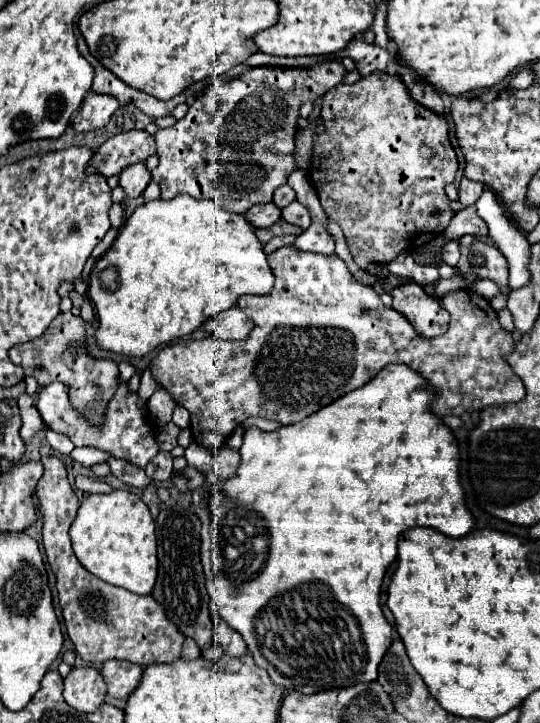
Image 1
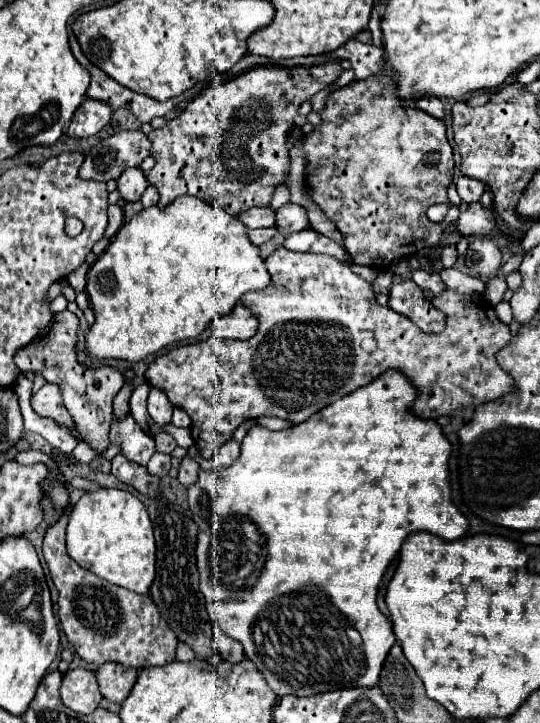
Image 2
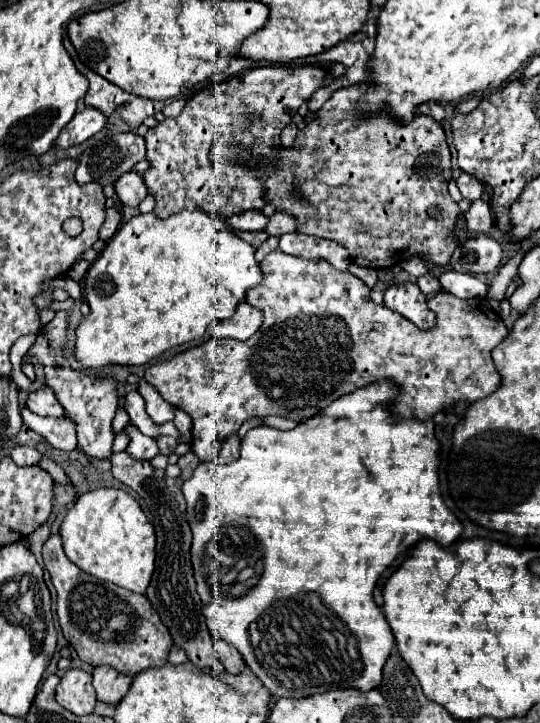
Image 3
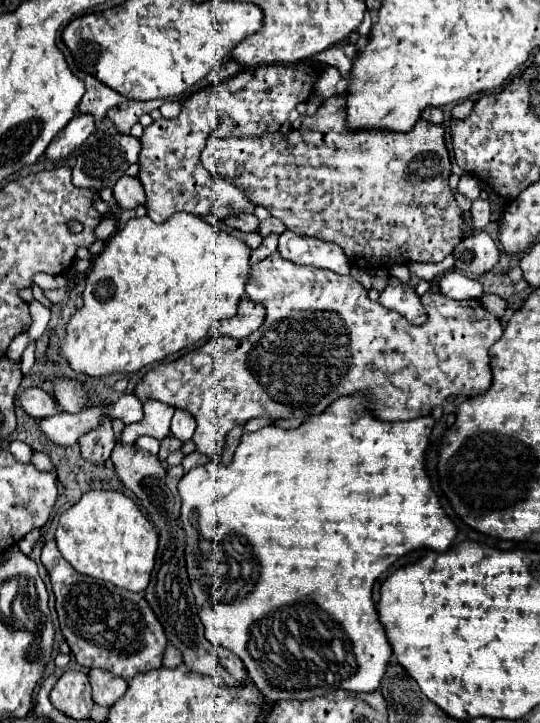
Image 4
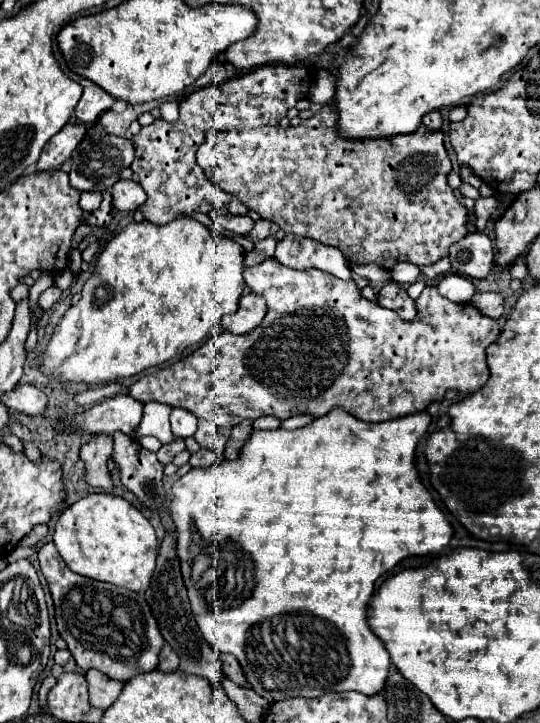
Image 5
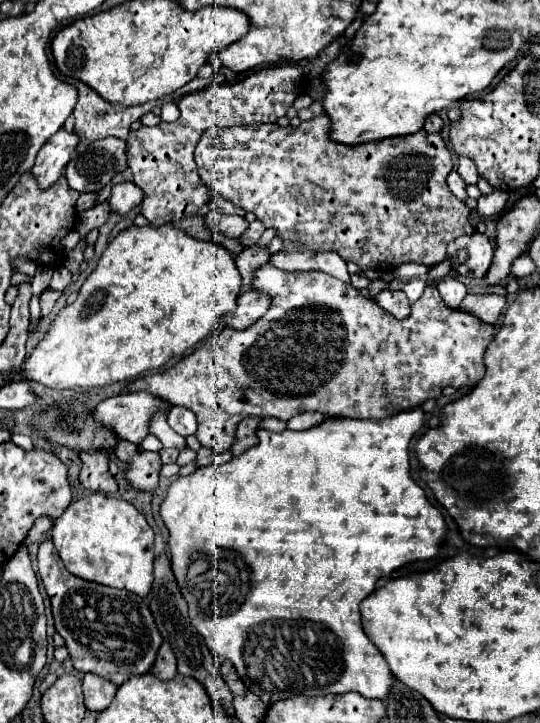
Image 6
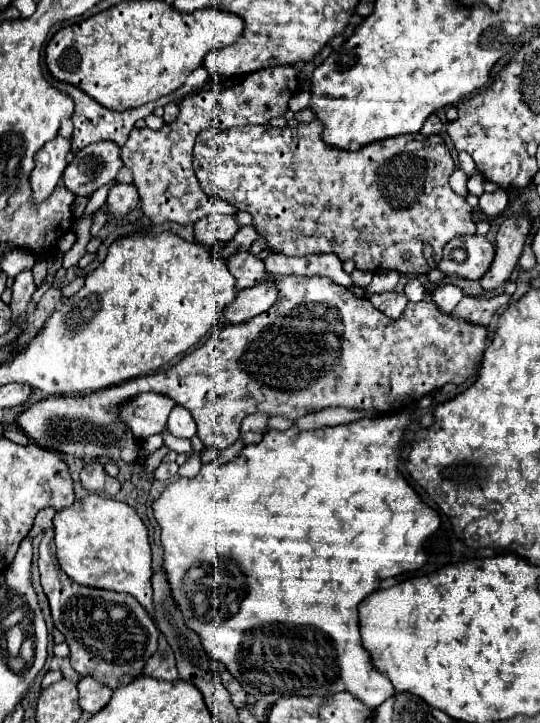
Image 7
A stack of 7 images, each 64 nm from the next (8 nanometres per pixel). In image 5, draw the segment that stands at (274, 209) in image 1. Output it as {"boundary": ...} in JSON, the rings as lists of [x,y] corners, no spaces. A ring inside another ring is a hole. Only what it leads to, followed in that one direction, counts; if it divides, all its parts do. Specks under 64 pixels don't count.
{"boundary":[[[214,212],[210,216],[218,226],[222,226],[234,234],[248,234],[254,226],[254,222],[248,216],[216,216]]]}

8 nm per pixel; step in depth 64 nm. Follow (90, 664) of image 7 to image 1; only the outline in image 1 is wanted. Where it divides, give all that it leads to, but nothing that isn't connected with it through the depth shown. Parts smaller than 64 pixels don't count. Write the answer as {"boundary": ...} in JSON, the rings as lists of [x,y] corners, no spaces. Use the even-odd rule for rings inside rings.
{"boundary":[[[42,456],[44,476],[38,480],[36,496],[44,514],[44,550],[48,564],[56,574],[56,588],[66,632],[84,662],[126,660],[142,668],[150,664],[168,664],[180,658],[184,636],[166,618],[164,610],[152,596],[138,596],[124,588],[112,586],[90,574],[74,556],[68,528],[78,512],[78,500],[68,484],[66,468],[56,456]]]}

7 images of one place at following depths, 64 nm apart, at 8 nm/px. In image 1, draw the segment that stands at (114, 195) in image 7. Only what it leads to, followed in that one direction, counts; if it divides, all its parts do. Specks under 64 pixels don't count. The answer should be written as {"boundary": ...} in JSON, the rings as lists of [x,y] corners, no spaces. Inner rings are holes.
{"boundary":[[[142,162],[124,168],[124,172],[120,174],[120,186],[128,198],[138,198],[148,186],[148,182],[150,182],[150,172]]]}

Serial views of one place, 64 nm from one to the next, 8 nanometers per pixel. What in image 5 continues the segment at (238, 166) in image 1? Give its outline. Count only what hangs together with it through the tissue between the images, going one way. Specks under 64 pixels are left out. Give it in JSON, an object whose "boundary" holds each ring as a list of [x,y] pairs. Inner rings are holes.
{"boundary":[[[268,64],[254,68],[240,78],[209,85],[192,92],[180,102],[180,118],[176,122],[156,120],[144,126],[132,144],[136,156],[132,162],[132,172],[138,184],[148,194],[148,200],[140,206],[142,214],[152,224],[168,224],[180,216],[190,216],[192,212],[212,212],[226,210],[230,214],[246,214],[248,210],[242,202],[226,192],[220,192],[204,176],[202,168],[196,164],[196,150],[204,142],[208,130],[230,130],[238,126],[258,128],[258,126],[278,126],[286,112],[302,98],[308,96],[311,75],[306,66]]]}

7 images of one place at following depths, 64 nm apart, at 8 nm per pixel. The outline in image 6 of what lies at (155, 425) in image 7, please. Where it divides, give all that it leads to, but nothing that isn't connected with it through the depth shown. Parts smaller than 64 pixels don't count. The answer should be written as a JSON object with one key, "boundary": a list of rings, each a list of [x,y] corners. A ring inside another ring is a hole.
{"boundary":[[[128,392],[118,394],[108,400],[102,400],[96,406],[96,420],[104,426],[114,428],[120,438],[140,444],[150,432],[150,420],[156,412],[168,412],[170,402],[160,400],[146,392]]]}

